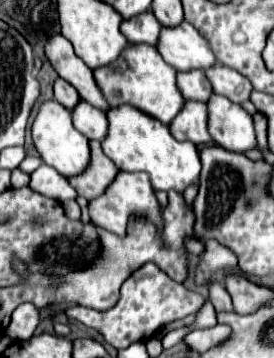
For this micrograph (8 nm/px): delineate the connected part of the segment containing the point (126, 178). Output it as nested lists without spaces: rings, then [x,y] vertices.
[[[120,171],[118,179],[106,189],[106,195],[100,195],[98,199],[90,201],[90,217],[92,223],[100,229],[106,229],[118,237],[126,235],[126,227],[132,217],[148,219],[152,225],[156,225],[158,231],[164,231],[164,219],[162,219],[162,207],[154,195],[150,177],[146,173],[126,173]]]

